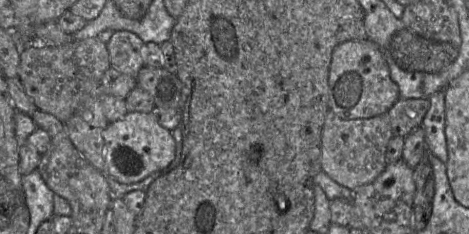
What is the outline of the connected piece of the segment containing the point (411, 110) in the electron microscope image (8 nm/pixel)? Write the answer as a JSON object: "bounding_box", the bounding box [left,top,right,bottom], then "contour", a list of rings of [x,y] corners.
{"bounding_box":[387,98,429,138],"contour":[[[428,98],[397,100],[387,112],[393,134],[404,138],[420,127],[429,107]]]}

